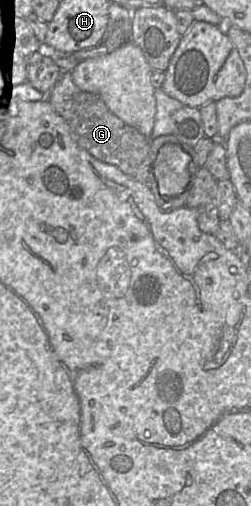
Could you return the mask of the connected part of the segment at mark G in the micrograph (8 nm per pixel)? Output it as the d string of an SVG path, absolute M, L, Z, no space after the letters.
M62 71L47 98L66 120L77 143L96 159L118 167L127 176L149 186L149 151L153 138L126 124L97 94L81 90L72 80L72 71Z

